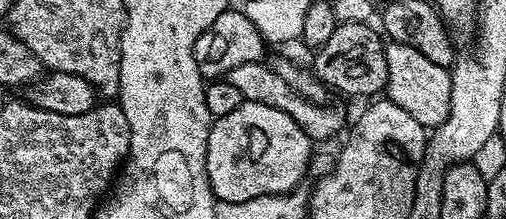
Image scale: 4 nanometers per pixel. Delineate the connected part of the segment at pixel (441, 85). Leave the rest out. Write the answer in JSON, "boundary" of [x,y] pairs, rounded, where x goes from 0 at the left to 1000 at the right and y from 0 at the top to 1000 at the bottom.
{"boundary":[[[769,187],[761,210],[761,247],[765,251],[765,379],[757,411],[759,438],[773,470],[796,489],[796,507],[804,507],[804,525],[814,525],[820,562],[834,571],[842,598],[866,589],[875,562],[875,543],[883,543],[883,507],[891,507],[893,329],[868,306],[868,288],[852,288],[852,269],[844,269],[832,237],[820,233],[820,215],[804,215],[804,196]]]}

